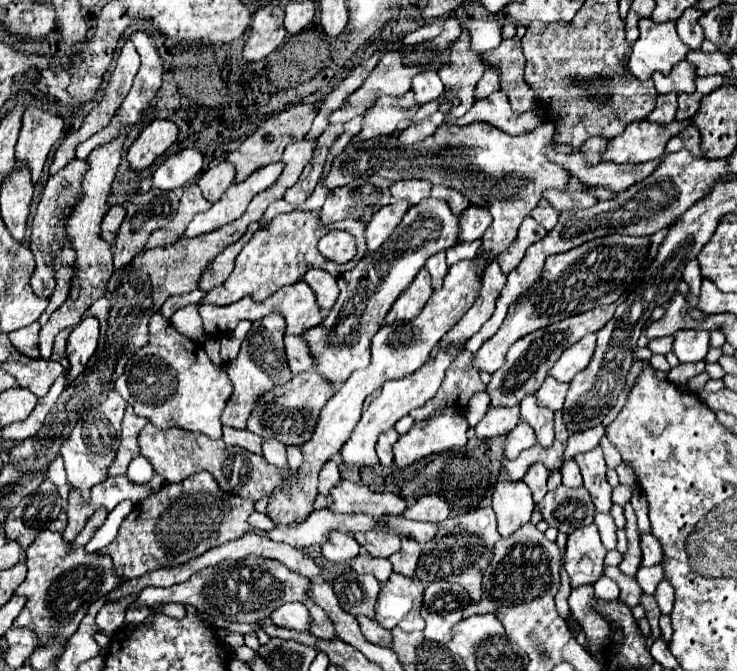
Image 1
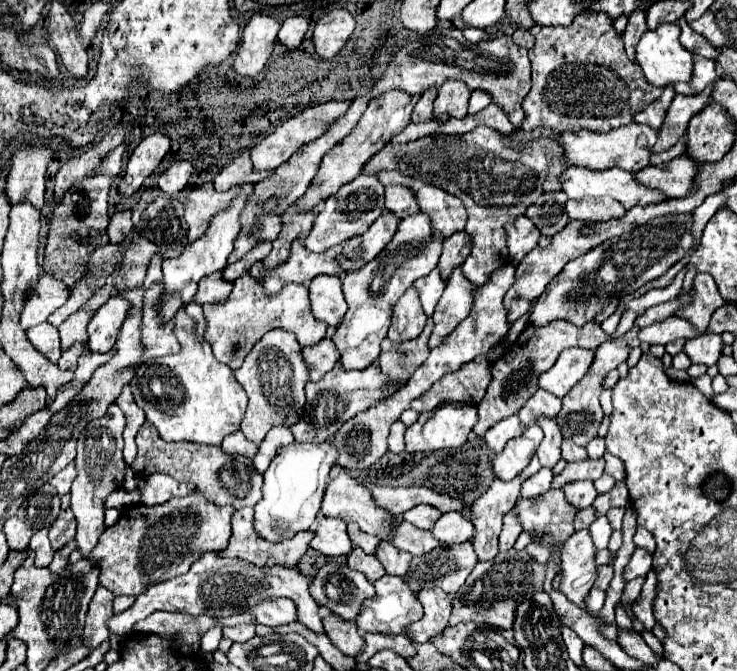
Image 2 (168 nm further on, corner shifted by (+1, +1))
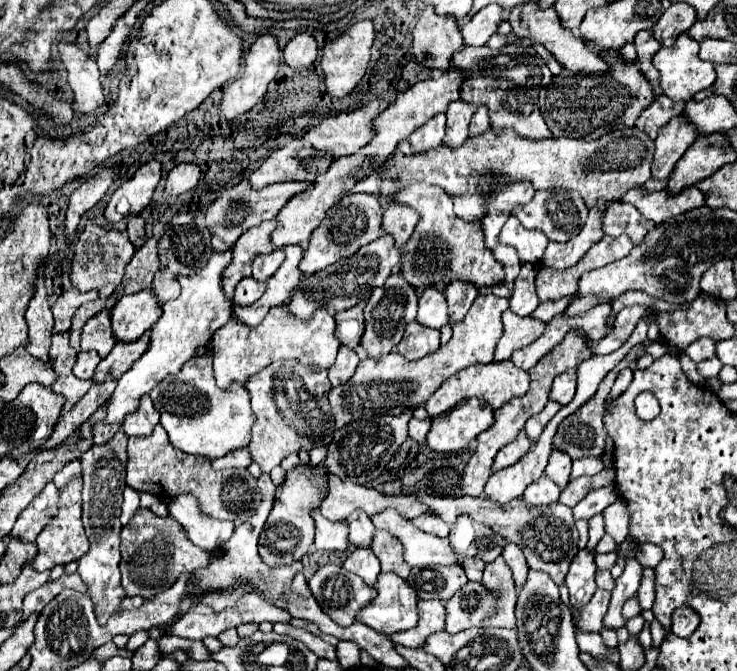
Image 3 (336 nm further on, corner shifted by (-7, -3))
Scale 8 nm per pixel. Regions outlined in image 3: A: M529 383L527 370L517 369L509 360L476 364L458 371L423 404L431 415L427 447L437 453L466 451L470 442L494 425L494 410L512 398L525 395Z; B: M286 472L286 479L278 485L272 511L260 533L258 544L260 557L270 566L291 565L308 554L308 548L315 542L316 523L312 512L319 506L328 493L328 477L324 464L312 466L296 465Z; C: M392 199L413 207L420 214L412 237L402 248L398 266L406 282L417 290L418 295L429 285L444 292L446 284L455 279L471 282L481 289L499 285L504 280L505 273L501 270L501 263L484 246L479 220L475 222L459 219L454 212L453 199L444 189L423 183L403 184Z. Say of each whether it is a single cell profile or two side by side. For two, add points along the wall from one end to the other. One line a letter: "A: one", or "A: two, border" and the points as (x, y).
A: two, border (495, 409), (485, 400), (471, 397), (456, 403), (443, 413), (431, 417)
B: one
C: one

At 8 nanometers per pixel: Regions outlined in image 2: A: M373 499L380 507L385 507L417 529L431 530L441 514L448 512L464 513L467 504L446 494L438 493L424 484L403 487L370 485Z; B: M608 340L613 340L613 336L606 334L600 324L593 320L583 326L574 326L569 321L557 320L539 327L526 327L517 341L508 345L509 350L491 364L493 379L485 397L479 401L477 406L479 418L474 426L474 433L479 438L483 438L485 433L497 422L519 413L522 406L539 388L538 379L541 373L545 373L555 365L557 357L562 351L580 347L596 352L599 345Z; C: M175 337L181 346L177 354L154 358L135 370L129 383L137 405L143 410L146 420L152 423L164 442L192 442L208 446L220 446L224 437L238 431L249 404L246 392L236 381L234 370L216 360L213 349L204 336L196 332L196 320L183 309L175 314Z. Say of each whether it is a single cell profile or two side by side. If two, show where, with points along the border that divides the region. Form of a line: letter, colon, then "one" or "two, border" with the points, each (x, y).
A: two, border (440, 514), (430, 504), (421, 503), (408, 509), (401, 516), (402, 518)
B: one
C: one

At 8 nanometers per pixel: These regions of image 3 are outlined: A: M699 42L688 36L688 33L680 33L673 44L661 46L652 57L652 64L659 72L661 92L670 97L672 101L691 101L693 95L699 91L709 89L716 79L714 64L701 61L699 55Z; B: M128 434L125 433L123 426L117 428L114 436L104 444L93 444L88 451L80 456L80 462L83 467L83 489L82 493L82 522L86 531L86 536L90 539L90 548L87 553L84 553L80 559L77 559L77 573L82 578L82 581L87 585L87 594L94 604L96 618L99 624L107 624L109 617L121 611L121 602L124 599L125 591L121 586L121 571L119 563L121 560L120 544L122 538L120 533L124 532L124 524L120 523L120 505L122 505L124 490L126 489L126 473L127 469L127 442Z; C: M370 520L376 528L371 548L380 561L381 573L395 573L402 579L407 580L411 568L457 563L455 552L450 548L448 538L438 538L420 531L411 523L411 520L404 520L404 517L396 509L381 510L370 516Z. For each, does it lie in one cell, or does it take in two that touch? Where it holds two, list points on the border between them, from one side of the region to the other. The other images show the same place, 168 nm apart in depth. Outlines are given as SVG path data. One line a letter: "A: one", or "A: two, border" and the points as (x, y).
A: one
B: one
C: two, border (376, 530), (383, 529), (387, 531), (400, 543), (403, 558), (411, 567)

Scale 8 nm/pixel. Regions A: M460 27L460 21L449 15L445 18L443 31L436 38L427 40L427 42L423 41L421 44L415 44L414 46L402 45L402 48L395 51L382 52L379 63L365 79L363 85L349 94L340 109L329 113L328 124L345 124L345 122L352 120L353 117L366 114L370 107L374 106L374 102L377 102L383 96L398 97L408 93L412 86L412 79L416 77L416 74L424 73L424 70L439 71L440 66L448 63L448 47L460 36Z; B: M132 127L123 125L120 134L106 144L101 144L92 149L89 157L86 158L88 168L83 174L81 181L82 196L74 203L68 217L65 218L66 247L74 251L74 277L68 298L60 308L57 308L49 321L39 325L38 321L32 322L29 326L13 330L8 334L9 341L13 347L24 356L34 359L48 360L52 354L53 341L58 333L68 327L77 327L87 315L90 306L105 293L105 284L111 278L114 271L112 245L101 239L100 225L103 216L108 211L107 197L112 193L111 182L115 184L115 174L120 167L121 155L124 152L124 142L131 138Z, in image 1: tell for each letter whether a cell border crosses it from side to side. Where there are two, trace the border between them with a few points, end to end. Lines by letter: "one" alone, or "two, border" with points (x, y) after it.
A: one
B: two, border (41, 326), (37, 336), (37, 347), (40, 357)

